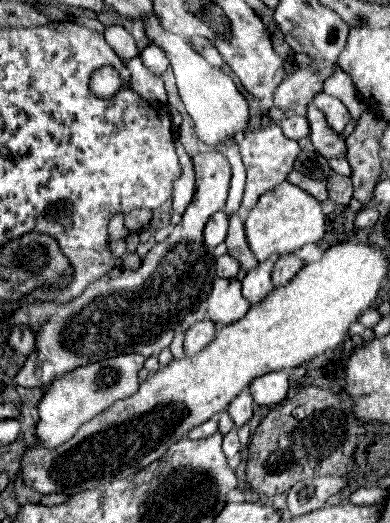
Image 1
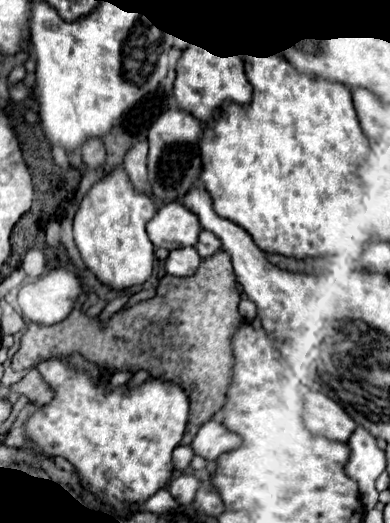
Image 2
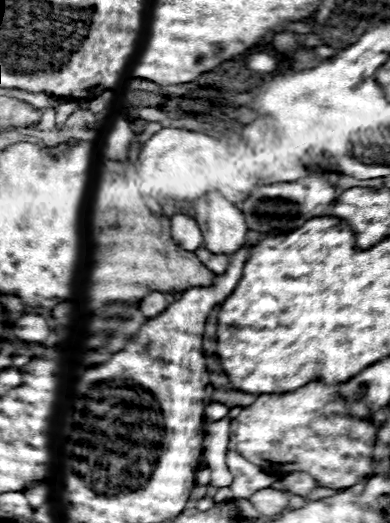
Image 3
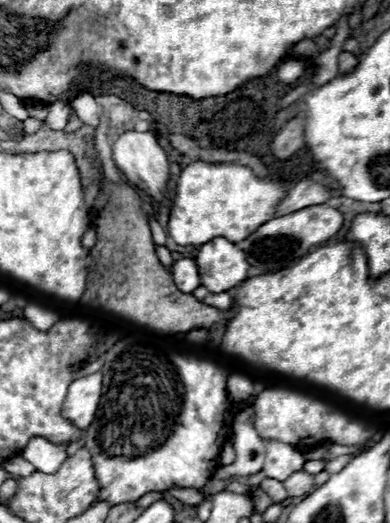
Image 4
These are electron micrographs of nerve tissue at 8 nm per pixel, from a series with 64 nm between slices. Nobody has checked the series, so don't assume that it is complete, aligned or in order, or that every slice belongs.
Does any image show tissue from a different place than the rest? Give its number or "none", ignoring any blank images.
1

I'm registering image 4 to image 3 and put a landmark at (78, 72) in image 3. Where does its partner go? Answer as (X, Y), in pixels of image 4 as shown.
(48, 81)

